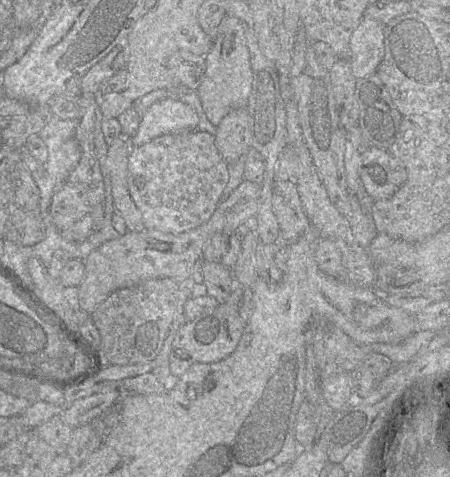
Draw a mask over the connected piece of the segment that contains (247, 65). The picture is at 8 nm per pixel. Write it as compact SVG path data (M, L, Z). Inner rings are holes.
M224 16L216 39L204 57L206 68L200 85L196 89L208 120L217 126L233 109L244 107L251 92L252 69L246 45L243 25L239 19Z

